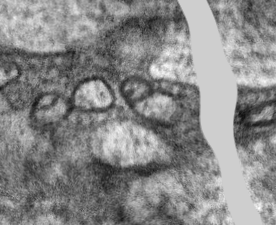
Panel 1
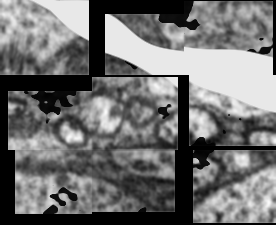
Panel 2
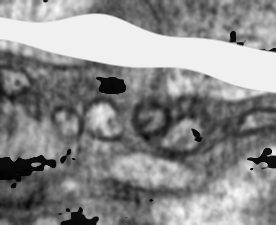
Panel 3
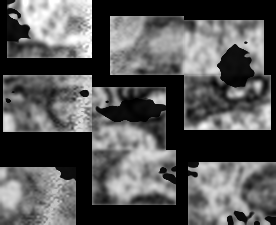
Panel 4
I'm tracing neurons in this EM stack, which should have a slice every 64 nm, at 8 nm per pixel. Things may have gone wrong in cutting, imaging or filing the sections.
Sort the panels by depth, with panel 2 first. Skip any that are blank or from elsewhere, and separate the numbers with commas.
2, 3, 1, 4

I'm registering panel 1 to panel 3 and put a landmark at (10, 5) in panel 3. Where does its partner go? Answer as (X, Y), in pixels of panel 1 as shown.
(3, 16)

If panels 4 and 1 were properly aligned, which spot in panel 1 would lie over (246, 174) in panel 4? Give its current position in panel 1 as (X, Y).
(250, 169)

